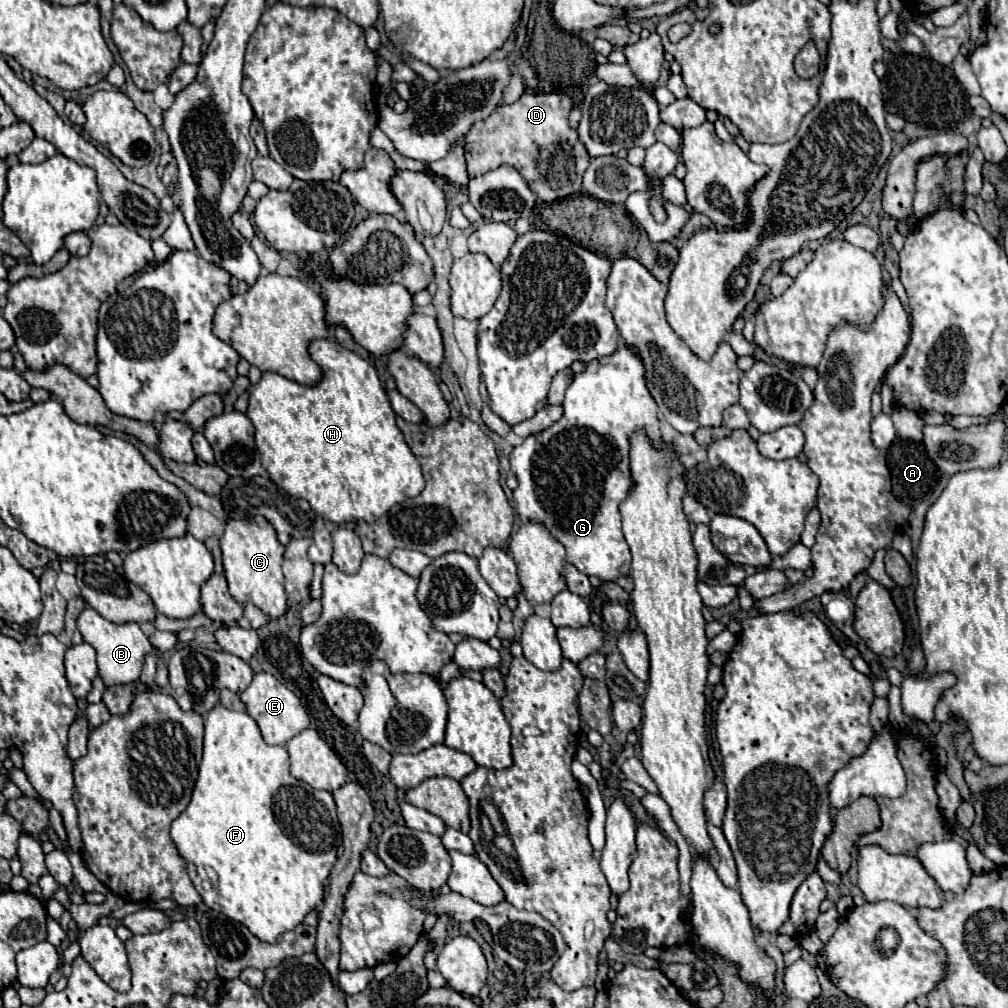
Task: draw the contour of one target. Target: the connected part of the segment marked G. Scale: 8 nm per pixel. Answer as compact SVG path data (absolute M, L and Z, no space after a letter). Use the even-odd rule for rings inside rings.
M620 344L614 354L586 362L580 374L574 374L572 384L564 398L564 416L540 434L528 436L510 454L512 472L518 478L518 488L514 490L514 502L520 520L540 520L548 526L552 536L560 540L566 548L566 562L574 564L580 572L588 576L598 576L600 580L616 580L628 574L630 552L622 534L620 520L620 500L628 492L628 436L642 430L660 444L660 420L658 406L646 388L644 362L628 344Z

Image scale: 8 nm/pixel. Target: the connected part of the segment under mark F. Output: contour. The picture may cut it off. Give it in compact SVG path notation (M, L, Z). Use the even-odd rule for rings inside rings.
M218 704L216 708L212 708L212 712L206 716L206 732L204 732L204 758L200 762L200 772L198 772L198 780L192 792L192 800L188 804L188 808L172 822L170 826L170 836L176 844L176 848L180 850L180 854L186 858L188 862L188 872L190 872L190 880L196 886L196 890L200 892L204 904L216 912L224 912L224 916L244 924L246 928L250 928L250 932L254 936L258 936L264 942L278 942L278 936L296 928L310 910L314 910L318 906L318 902L322 902L324 898L324 886L328 880L328 874L336 862L336 844L342 842L340 836L340 822L336 816L336 804L330 792L326 790L316 790L310 784L304 784L300 780L296 780L290 770L288 770L288 752L284 746L268 746L262 740L260 728L254 722L252 716L248 716L248 712L236 712L236 710L228 710L222 704ZM282 824L290 824L290 836L284 832Z

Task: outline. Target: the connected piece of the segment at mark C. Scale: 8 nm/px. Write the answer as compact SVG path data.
M230 520L226 524L224 536L220 538L224 576L228 580L230 594L236 602L252 602L270 620L278 620L288 612L288 594L284 590L282 574L282 554L284 546L276 538L276 530L270 524L258 526L248 520Z

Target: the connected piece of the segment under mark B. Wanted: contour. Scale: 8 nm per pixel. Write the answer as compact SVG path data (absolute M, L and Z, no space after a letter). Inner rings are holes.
M86 606L86 610L78 618L78 630L80 630L84 642L88 642L98 654L98 672L100 672L100 678L106 684L106 688L120 686L120 684L132 684L138 680L142 666L144 666L144 658L152 652L152 644L146 638L146 634L140 630L138 624L134 624L134 622L114 624L114 622L102 618L94 608Z

